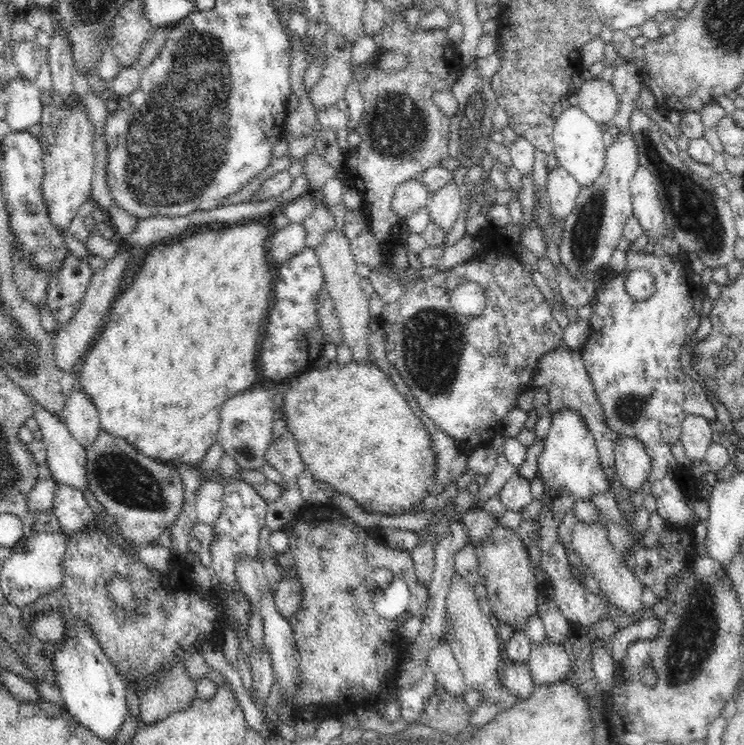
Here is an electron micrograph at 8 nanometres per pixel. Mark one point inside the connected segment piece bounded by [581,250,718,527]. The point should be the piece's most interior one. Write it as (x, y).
(632, 354)

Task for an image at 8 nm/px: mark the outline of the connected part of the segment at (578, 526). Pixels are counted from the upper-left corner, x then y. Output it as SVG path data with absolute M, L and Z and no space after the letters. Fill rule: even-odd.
M577 520L573 527L571 548L578 558L582 559L584 566L590 568L590 572L594 574L594 578L598 581L599 592L606 595L620 611L636 616L642 612L642 590L645 586L636 579L626 563L620 561L622 553L616 552L612 543L608 541L608 529L605 526L606 522L584 524Z

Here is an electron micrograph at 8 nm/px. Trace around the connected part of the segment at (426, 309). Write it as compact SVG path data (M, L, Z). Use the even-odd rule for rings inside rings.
M482 252L478 256L473 257L470 261L465 264L460 264L460 266L454 266L450 268L448 272L437 272L434 276L430 276L426 279L416 279L413 283L409 285L399 285L396 282L397 271L394 270L392 266L392 272L388 275L378 274L374 271L369 276L369 280L374 287L375 293L379 294L382 297L382 312L380 318L376 319L379 326L384 329L386 333L386 358L400 373L400 376L403 378L406 386L409 387L412 396L416 398L419 402L419 406L424 411L426 416L432 418L435 422L435 427L440 428L440 430L446 432L452 440L455 442L457 448L462 448L464 452L471 452L476 447L480 447L480 444L485 440L492 440L500 431L500 422L504 422L503 418L509 413L510 410L516 409L517 398L524 391L526 391L527 384L531 381L533 377L535 368L537 367L538 359L547 352L550 352L552 349L558 347L558 344L563 342L563 333L565 328L558 325L558 322L554 319L554 314L552 313L552 308L550 304L546 301L542 290L532 281L532 276L530 272L526 272L526 268L514 260L512 256L492 256L493 252ZM465 282L476 282L482 286L484 289L484 295L486 295L486 306L482 310L480 316L476 318L468 318L456 314L456 311L452 308L451 305L451 294L452 291L461 284Z

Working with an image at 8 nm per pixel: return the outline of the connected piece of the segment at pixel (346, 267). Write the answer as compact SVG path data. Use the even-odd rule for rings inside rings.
M332 230L324 236L315 252L324 272L325 289L334 301L335 309L341 325L343 343L350 346L353 362L371 362L372 354L368 349L369 326L373 318L368 310L369 297L360 287L361 278L357 274L357 262L352 254L349 239L338 230Z

